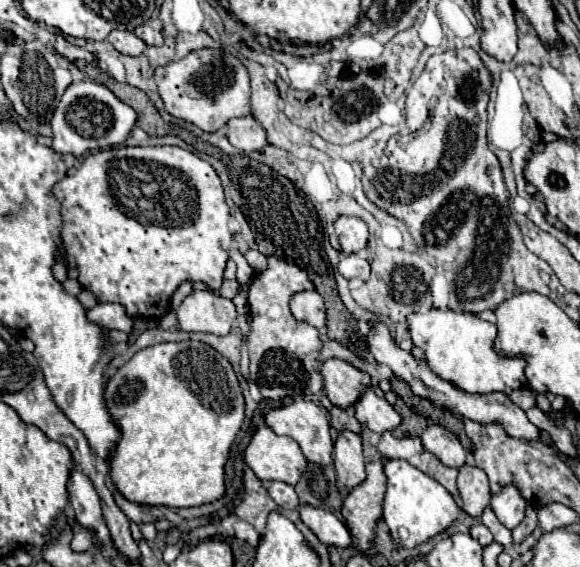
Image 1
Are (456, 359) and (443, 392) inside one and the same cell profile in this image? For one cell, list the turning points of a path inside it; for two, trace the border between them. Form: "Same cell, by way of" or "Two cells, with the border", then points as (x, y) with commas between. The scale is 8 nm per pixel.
Two cells, with the border (425, 359), (429, 369), (439, 379), (452, 383), (461, 391), (481, 395), (490, 395), (496, 392), (509, 395)

